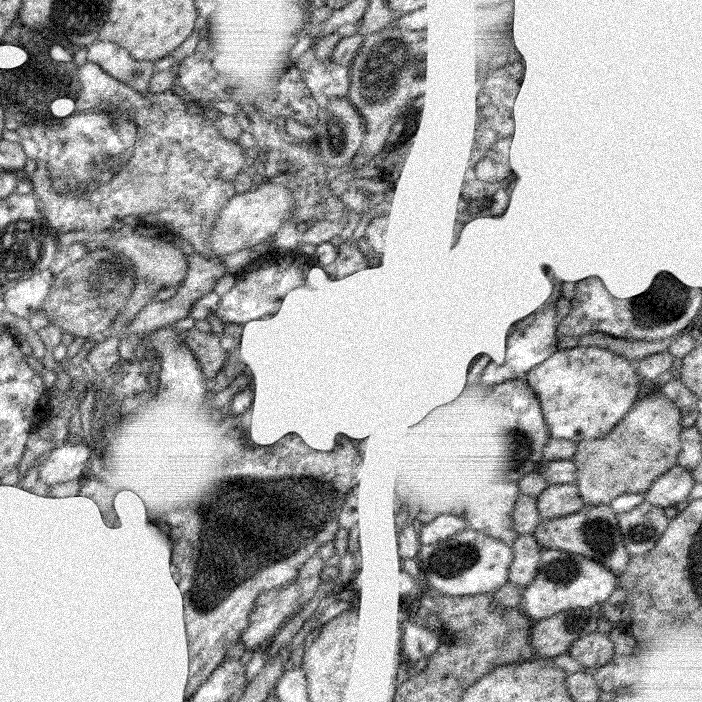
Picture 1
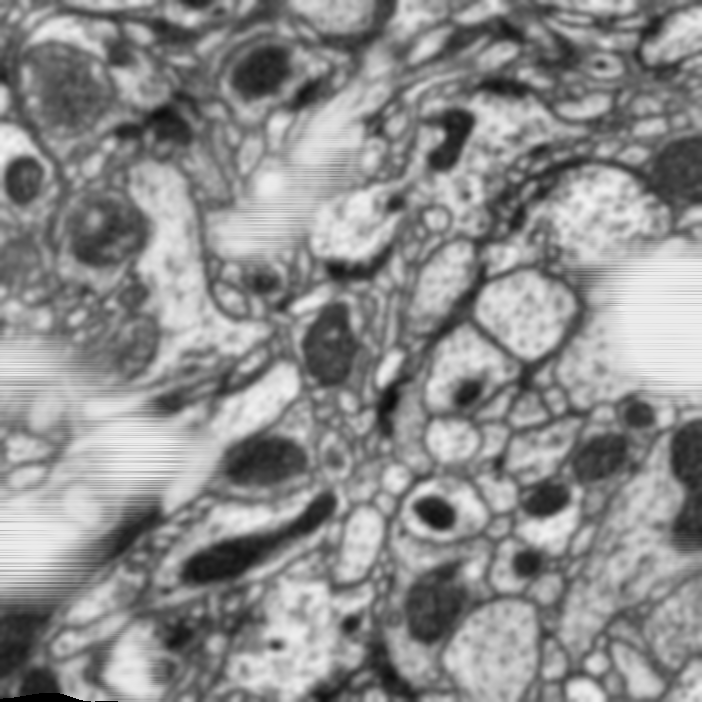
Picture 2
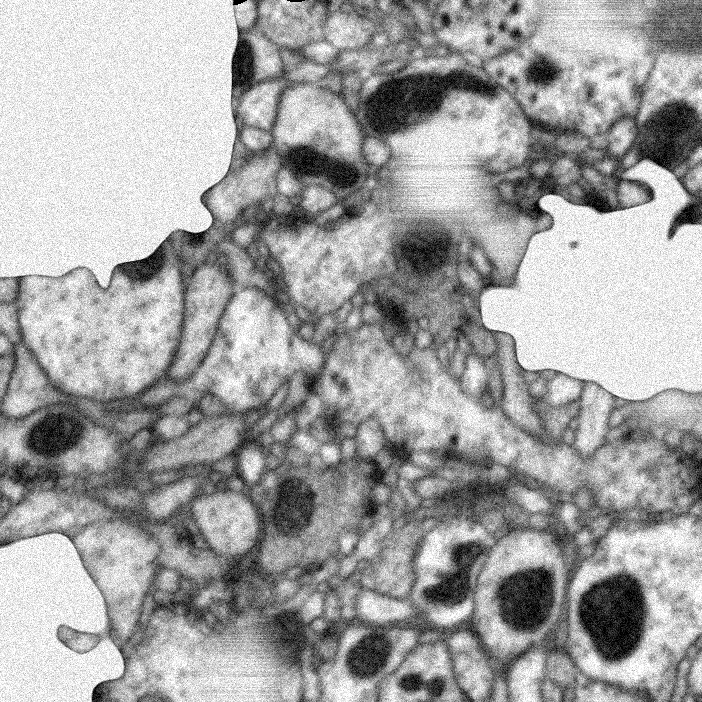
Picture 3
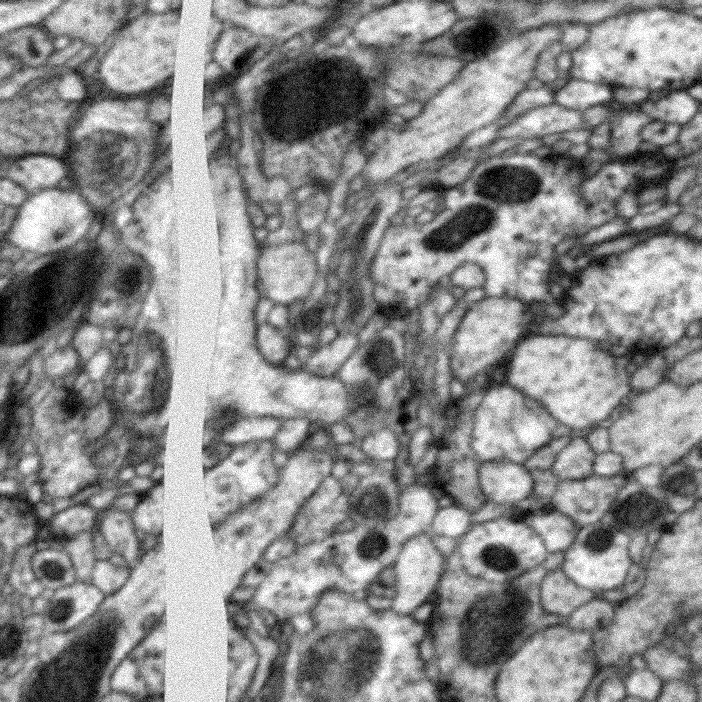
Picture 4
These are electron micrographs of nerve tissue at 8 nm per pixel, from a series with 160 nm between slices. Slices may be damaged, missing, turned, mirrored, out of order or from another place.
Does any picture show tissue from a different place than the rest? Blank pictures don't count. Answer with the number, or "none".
3

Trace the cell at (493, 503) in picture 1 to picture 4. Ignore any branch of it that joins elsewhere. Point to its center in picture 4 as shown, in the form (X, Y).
(503, 482)

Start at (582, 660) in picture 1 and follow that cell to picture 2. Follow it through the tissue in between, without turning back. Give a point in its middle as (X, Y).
(548, 588)

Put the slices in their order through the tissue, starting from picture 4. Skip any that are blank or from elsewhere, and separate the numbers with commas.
4, 2, 1

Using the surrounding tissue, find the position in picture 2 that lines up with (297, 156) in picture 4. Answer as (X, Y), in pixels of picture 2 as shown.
(253, 126)

